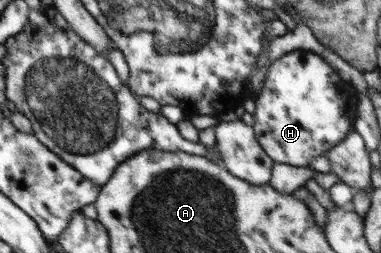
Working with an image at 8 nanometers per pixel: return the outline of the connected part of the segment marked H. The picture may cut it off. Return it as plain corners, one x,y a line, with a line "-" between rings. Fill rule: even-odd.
296,49
280,59
273,60
262,89
250,108
254,119
252,127
257,140
275,163
308,166
311,159
327,152
352,132
351,109
338,89
338,83
342,83
342,80
323,57
310,50

